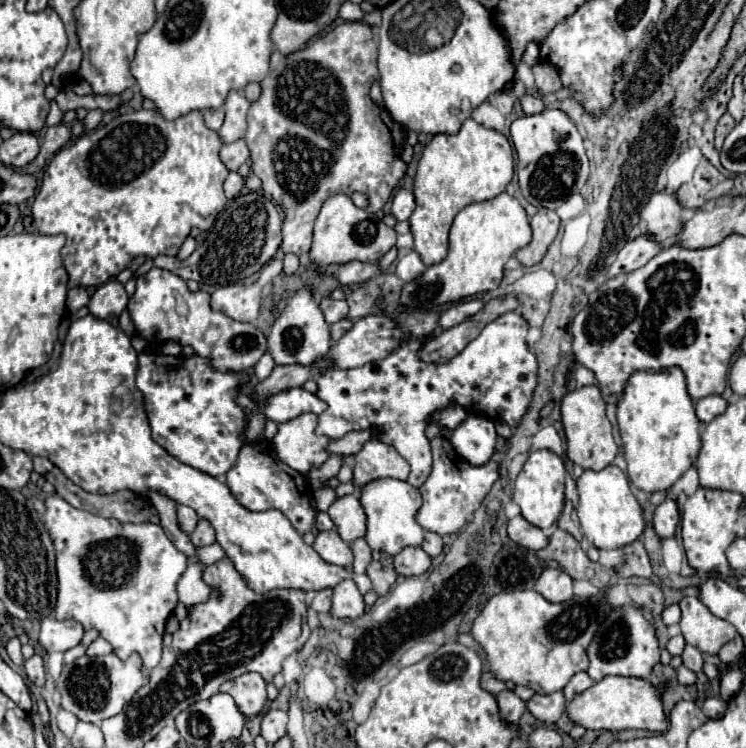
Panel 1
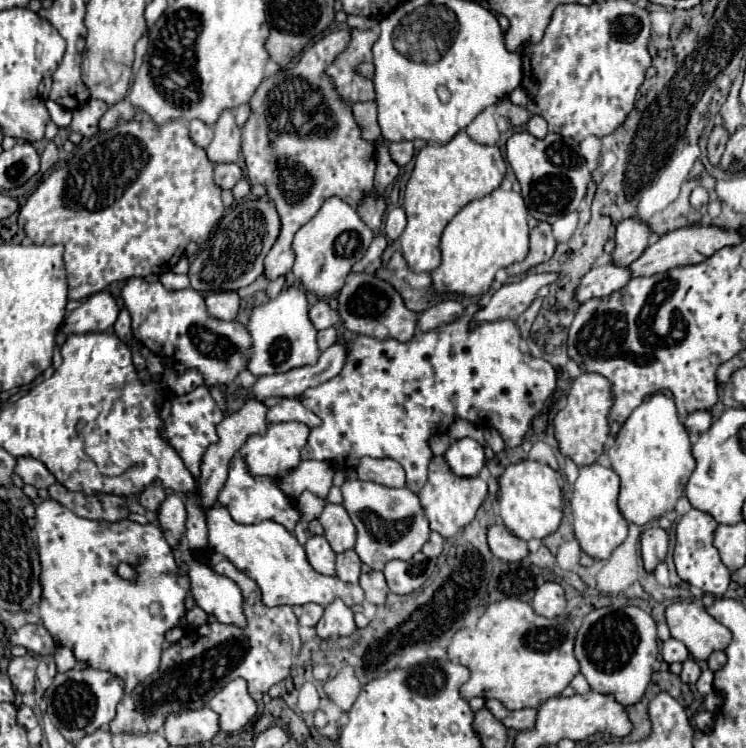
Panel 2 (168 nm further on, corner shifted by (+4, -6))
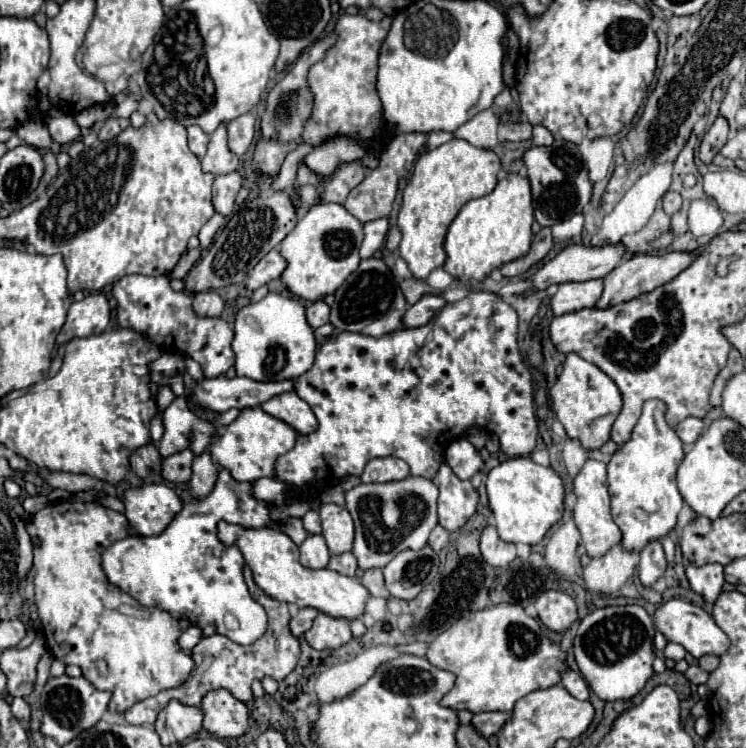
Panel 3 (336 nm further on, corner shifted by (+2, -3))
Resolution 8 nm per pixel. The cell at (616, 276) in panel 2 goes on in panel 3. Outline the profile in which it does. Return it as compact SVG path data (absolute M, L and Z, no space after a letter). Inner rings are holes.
M595 279L595 281L583 281L583 283L561 283L557 293L551 297L549 305L555 317L559 315L567 315L567 313L575 313L579 309L585 307L593 307L597 303L597 299L601 297L603 291L603 281Z

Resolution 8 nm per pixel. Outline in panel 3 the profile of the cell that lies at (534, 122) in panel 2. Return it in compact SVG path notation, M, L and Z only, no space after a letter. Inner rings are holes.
M537 125L537 127L533 129L533 143L535 143L537 147L549 147L549 145L553 143L553 137L551 137L551 133L549 133L545 127Z

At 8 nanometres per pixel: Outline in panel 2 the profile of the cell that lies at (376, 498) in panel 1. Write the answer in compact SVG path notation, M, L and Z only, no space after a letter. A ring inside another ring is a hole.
M347 480L343 486L343 506L357 528L355 552L373 570L383 570L389 560L409 560L429 538L429 522L419 504L419 496L409 488L387 488L377 482Z

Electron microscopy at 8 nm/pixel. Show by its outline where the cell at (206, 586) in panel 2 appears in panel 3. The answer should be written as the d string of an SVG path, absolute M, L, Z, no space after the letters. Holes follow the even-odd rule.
M219 469L215 487L205 497L193 497L191 491L185 487L181 491L183 509L173 517L173 521L167 525L167 529L153 537L141 537L141 535L129 535L125 539L119 539L111 543L101 557L101 567L107 575L107 579L117 585L121 591L129 593L139 601L143 607L157 607L167 613L171 613L175 619L187 619L191 625L197 625L199 629L213 625L219 635L229 637L231 641L239 645L251 645L255 643L267 629L267 615L265 609L249 595L247 585L243 581L243 555L237 553L239 549L235 545L227 545L219 541L217 537L217 523L227 521L233 525L241 525L243 529L261 529L269 525L269 505L263 501L257 501L251 495L251 483L237 483L227 473L227 469Z

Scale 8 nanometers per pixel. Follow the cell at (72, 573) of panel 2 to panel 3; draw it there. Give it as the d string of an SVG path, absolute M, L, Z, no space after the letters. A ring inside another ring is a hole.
M69 499L69 501L57 501L57 503L47 503L41 511L37 511L35 515L31 515L29 523L27 523L27 533L31 537L37 537L41 543L33 547L33 567L37 571L35 575L35 605L37 605L37 615L39 615L39 621L41 621L41 627L43 627L43 633L45 633L45 641L47 641L47 647L49 651L53 653L53 657L57 661L61 661L63 665L77 665L81 671L83 671L83 677L87 681L91 681L91 685L95 685L95 689L99 691L109 691L111 693L111 701L109 701L109 711L113 713L119 713L123 715L131 705L163 691L163 689L171 689L171 687L179 687L183 685L183 681L187 681L187 677L191 675L191 669L193 669L193 659L189 653L185 653L177 639L179 639L179 621L173 619L169 613L165 611L159 611L159 609L147 609L147 607L141 607L131 595L123 593L121 589L117 589L115 585L111 585L101 569L101 553L105 547L109 547L113 541L119 541L127 535L131 535L131 531L127 529L129 523L125 519L123 513L117 513L117 511L111 511L107 507L101 507L97 503L85 503L85 501L79 501L79 499Z

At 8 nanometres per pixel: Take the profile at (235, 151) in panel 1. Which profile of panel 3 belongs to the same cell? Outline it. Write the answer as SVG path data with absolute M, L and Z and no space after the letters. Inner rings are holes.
M237 171L215 177L215 183L213 183L213 207L215 207L215 211L227 217L233 211L235 195L239 189L241 189L241 175Z

